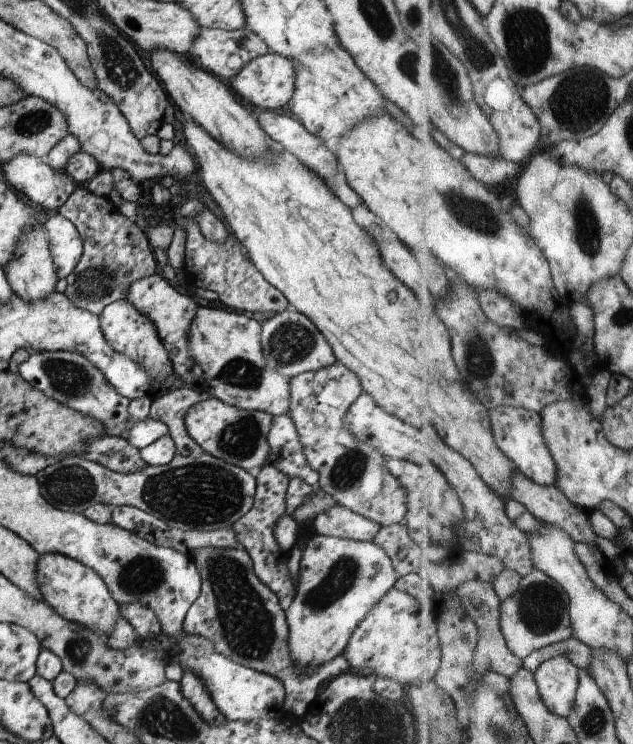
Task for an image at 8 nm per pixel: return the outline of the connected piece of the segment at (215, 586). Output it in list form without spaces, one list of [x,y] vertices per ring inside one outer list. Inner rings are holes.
[[[240,545],[226,550],[200,548],[191,559],[200,574],[202,588],[196,602],[188,609],[184,631],[202,636],[218,654],[226,656],[228,660],[282,682],[286,694],[282,710],[294,716],[293,719],[302,720],[320,688],[350,670],[344,654],[308,670],[302,670],[292,662],[286,612],[280,607],[276,594],[258,580],[250,556]]]

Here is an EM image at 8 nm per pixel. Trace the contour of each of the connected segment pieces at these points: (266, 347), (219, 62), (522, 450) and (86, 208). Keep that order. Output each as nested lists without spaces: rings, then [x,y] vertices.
[[[288,307],[284,312],[276,314],[274,318],[265,320],[261,326],[261,352],[269,370],[293,378],[298,374],[320,370],[337,362],[322,332],[304,314],[297,312],[293,307]]]
[[[247,27],[232,31],[202,28],[198,38],[192,44],[194,46],[190,46],[187,56],[193,64],[215,75],[221,81],[232,80],[248,62],[271,52],[266,42]]]
[[[501,405],[500,408],[491,410],[491,414],[498,444],[516,462],[519,471],[540,484],[558,484],[558,460],[544,434],[544,414],[513,405]]]
[[[77,188],[58,213],[76,226],[83,241],[83,256],[66,278],[68,286],[63,293],[78,308],[100,315],[112,302],[126,299],[136,280],[160,271],[147,236],[133,218],[120,212],[108,195],[96,196],[86,188]]]

